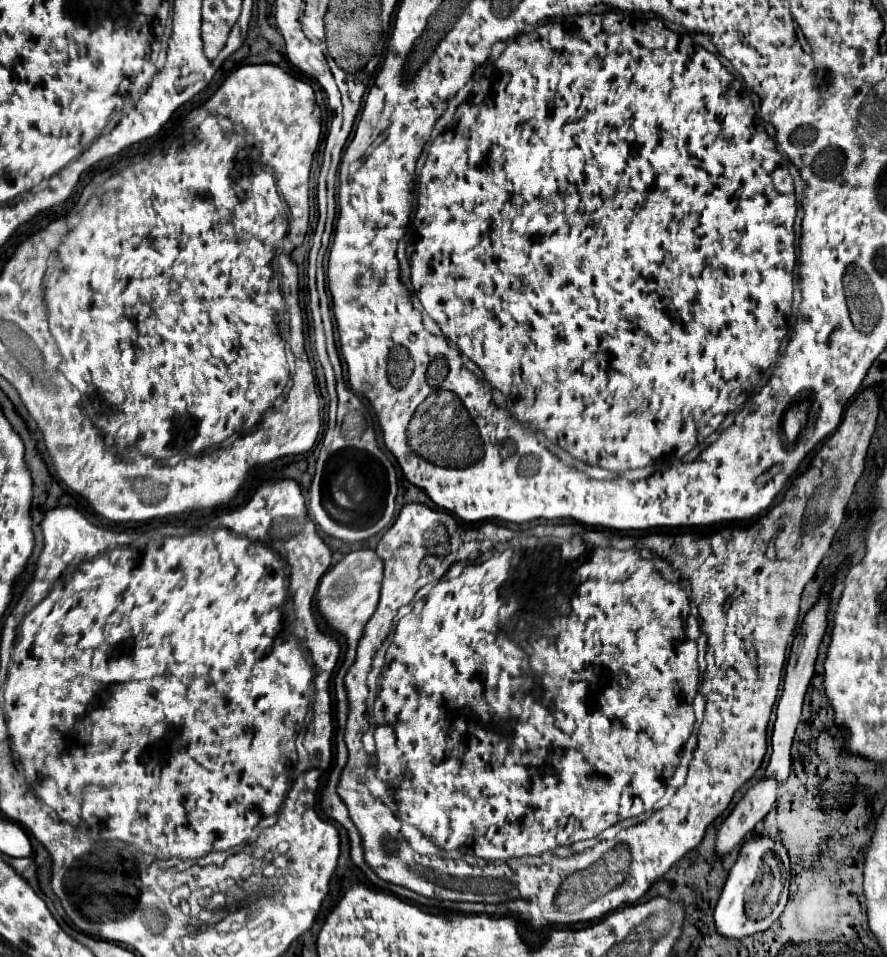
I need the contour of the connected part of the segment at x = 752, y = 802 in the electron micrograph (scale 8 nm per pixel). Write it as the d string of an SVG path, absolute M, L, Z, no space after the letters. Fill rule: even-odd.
M760 779L746 797L734 807L728 819L722 821L716 837L716 853L726 855L732 851L750 831L754 831L756 823L766 817L776 801L776 787L770 779Z

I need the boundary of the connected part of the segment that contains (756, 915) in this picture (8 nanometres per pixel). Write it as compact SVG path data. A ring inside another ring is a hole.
M754 837L752 841L744 843L736 863L732 865L732 869L728 873L720 899L714 907L714 925L716 925L718 935L740 941L750 935L766 931L784 911L788 895L790 895L788 887L790 887L790 863L788 863L788 853L780 841L774 841L770 837ZM768 873L772 873L772 889L766 887L766 893L770 893L770 897L768 897L770 905L748 907L748 891L758 883L762 885L762 879L766 879ZM762 875L766 875L766 877L762 877Z

